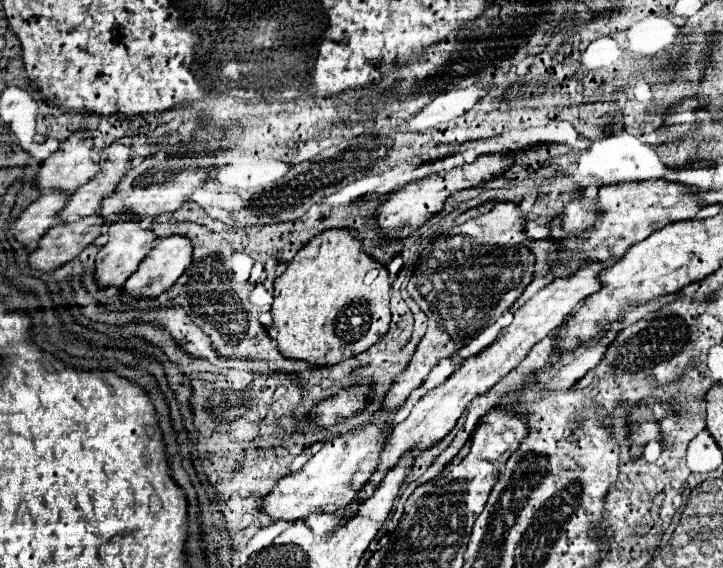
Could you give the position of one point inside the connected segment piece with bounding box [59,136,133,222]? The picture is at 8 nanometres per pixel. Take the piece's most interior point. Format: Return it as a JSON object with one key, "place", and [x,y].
{"place":[115,159]}

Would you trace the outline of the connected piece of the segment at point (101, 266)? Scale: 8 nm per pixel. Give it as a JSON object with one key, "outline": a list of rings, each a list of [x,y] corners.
{"outline":[[[119,216],[119,220],[109,224],[109,242],[99,250],[95,266],[95,282],[99,288],[107,286],[123,286],[123,282],[137,270],[139,262],[149,254],[153,242],[157,240],[155,232],[141,226],[141,216]]]}

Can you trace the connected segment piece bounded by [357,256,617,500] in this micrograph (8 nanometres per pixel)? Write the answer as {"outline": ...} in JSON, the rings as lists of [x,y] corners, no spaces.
{"outline":[[[613,256],[609,262],[601,264],[601,262],[593,262],[593,264],[587,264],[585,268],[577,270],[575,274],[571,274],[569,278],[557,278],[553,280],[551,284],[547,284],[545,288],[541,288],[527,304],[523,304],[517,312],[525,312],[525,314],[515,314],[513,322],[503,328],[503,332],[497,336],[497,340],[493,344],[489,344],[487,348],[483,348],[481,352],[469,356],[463,360],[463,364],[437,388],[433,388],[431,392],[427,392],[417,404],[415,408],[411,410],[411,414],[393,428],[393,434],[387,438],[387,446],[383,448],[381,452],[381,458],[379,458],[379,466],[377,466],[377,472],[375,476],[369,480],[369,484],[365,484],[363,492],[365,494],[357,494],[357,500],[361,498],[369,498],[375,490],[375,486],[383,480],[381,476],[391,470],[397,460],[411,448],[429,448],[433,446],[435,442],[439,442],[443,436],[447,436],[451,432],[451,428],[455,426],[455,422],[459,420],[459,416],[463,414],[463,410],[467,408],[467,404],[487,392],[493,384],[497,384],[507,372],[511,372],[525,356],[527,352],[533,348],[535,342],[539,342],[541,338],[545,338],[547,334],[551,334],[555,328],[559,328],[565,318],[593,292],[597,292],[601,286],[599,286],[599,278],[597,274],[611,266],[617,258]]]}

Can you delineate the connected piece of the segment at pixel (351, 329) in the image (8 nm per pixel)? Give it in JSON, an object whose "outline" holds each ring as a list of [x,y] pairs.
{"outline":[[[329,228],[311,238],[289,262],[287,270],[275,282],[275,302],[271,306],[275,328],[279,330],[277,344],[283,356],[307,360],[313,366],[329,366],[343,362],[371,348],[389,330],[389,270],[363,250],[363,240],[357,230]]]}

